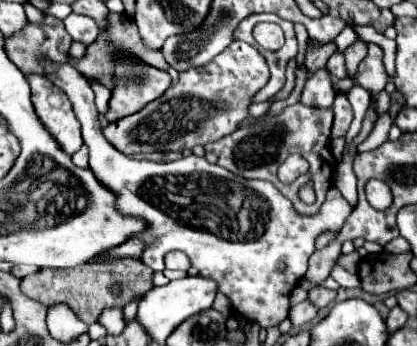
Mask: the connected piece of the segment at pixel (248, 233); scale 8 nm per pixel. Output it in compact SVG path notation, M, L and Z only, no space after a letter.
M48 58L40 60L44 68L48 68L48 80L62 88L62 92L70 98L76 118L82 124L82 138L84 144L90 148L90 170L96 178L100 178L100 184L104 184L108 190L116 196L116 210L124 212L124 216L140 216L148 228L140 232L140 236L132 236L136 240L142 240L144 252L142 262L150 266L156 272L162 272L164 268L164 254L172 250L186 252L190 258L190 264L200 272L204 278L212 278L218 282L218 290L230 298L236 312L242 312L248 320L258 322L260 326L268 328L272 324L280 324L290 308L290 292L296 286L298 278L306 274L308 258L314 252L314 240L318 234L332 230L338 232L350 214L350 204L346 198L332 186L326 194L326 202L322 204L320 212L316 216L300 216L292 202L282 196L270 182L264 180L246 180L230 170L210 164L206 158L200 156L184 156L176 162L150 162L150 160L134 160L122 154L120 150L112 148L112 144L106 144L102 136L102 128L98 122L98 112L94 104L94 92L88 80L72 68L70 64L52 64Z

